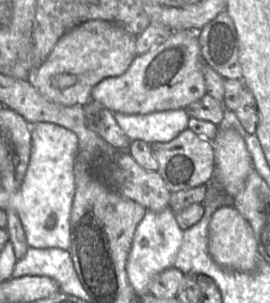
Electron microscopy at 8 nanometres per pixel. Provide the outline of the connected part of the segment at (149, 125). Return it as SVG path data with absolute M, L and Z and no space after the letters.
M186 109L166 110L150 114L113 114L118 125L131 141L142 140L149 144L166 143L188 129Z

